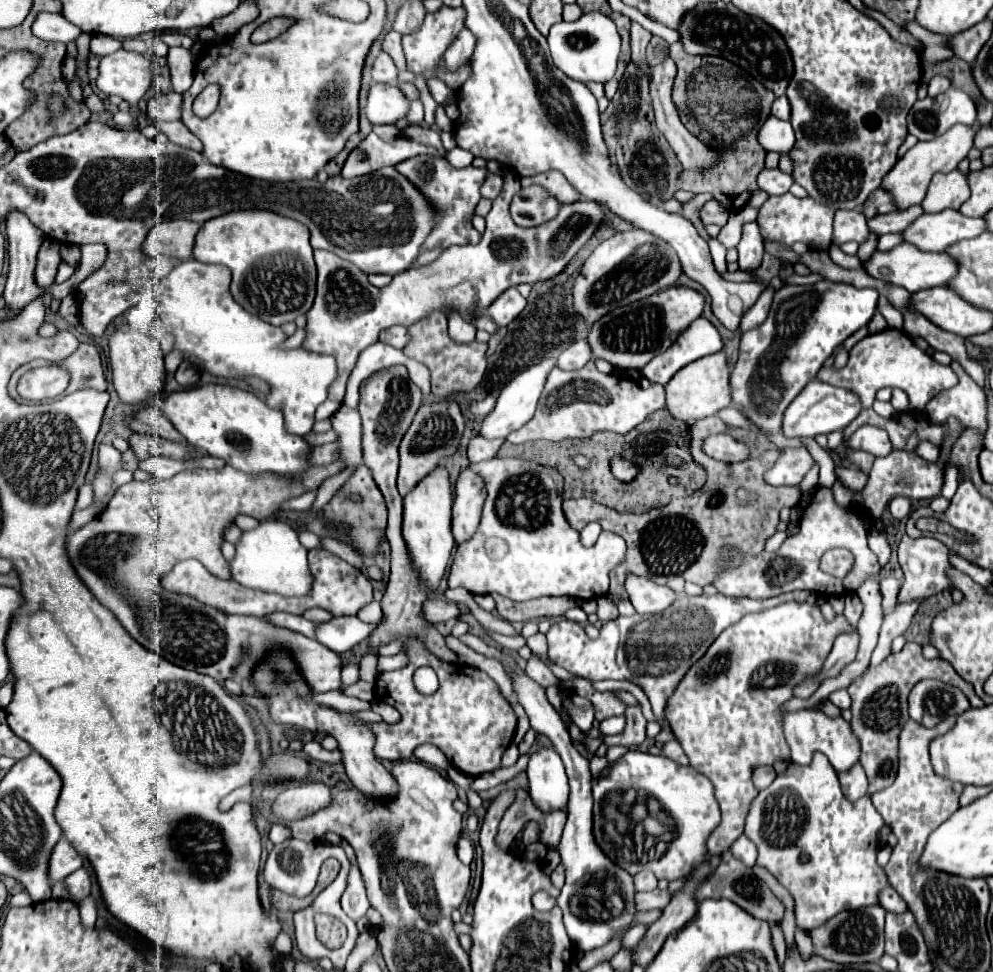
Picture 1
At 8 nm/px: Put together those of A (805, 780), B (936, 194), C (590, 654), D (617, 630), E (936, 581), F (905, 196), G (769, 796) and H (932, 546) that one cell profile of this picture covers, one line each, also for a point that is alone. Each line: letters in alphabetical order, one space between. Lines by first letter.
A G
B
C D
E H
F

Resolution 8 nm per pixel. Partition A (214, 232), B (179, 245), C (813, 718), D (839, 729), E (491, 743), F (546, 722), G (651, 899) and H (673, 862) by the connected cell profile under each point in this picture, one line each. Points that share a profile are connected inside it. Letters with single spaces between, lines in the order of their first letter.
A
B
C D
E
F
G
H

